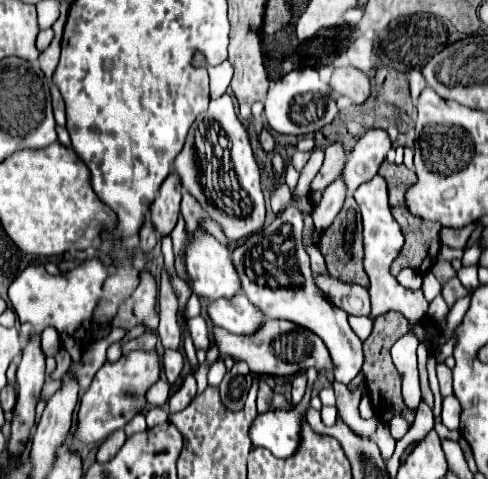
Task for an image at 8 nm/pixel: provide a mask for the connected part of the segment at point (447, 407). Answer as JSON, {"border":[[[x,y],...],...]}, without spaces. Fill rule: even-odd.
{"border":[[[454,395],[444,397],[444,403],[442,403],[442,423],[448,429],[458,429],[458,425],[460,425],[460,403],[458,403],[458,399]]]}

